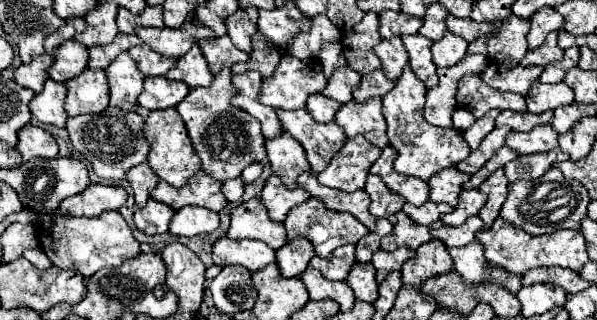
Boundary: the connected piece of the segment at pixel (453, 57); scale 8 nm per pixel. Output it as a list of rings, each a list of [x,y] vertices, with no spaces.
[[[447,31],[445,37],[441,41],[435,41],[431,47],[433,63],[437,67],[453,67],[459,61],[463,61],[463,57],[467,55],[467,47],[469,43],[463,41],[463,37],[457,37]]]

